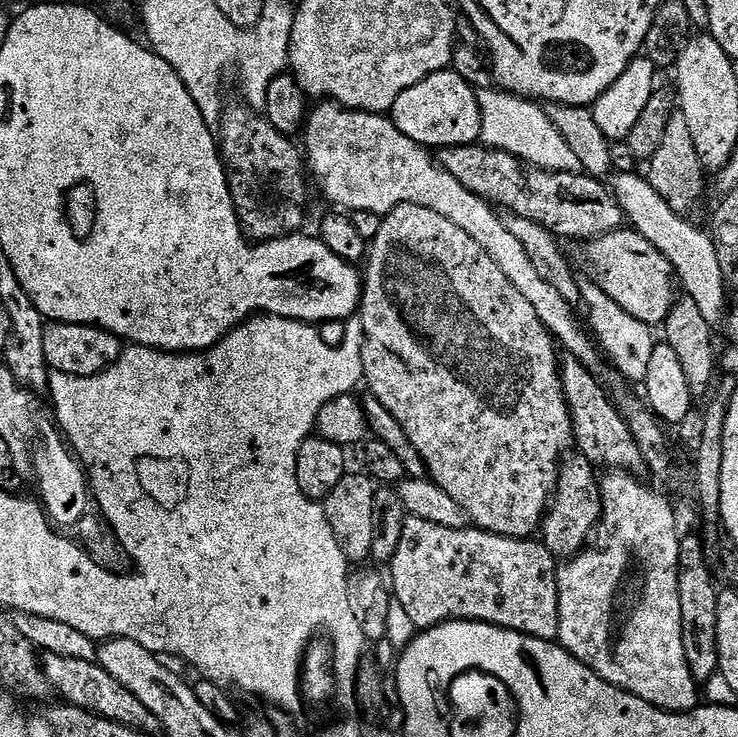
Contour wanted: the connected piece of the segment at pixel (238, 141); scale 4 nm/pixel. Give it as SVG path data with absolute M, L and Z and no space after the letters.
M229 103L225 107L218 125L218 147L220 150L220 159L224 162L224 171L228 174L228 189L232 195L232 201L236 207L236 216L240 219L240 227L253 241L267 242L269 240L282 240L286 236L299 233L304 224L304 211L308 208L308 184L304 181L304 172L306 176L306 164L302 159L302 152L299 147L291 144L293 142L287 135L280 133L257 109L249 106L247 103L240 104Z

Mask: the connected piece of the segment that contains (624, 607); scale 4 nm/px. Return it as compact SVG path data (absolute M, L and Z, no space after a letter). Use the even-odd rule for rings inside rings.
M618 464L593 467L592 481L596 483L596 507L598 516L604 519L604 529L593 548L581 547L572 557L555 561L552 570L556 595L555 647L616 692L624 692L669 714L688 712L697 707L700 692L684 656L678 610L678 513L659 481L649 483Z

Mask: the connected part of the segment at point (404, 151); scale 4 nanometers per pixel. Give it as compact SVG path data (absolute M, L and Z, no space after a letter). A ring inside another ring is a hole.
M320 102L316 109L314 107L307 113L306 123L302 129L304 136L303 151L306 153L306 164L314 175L320 179L320 188L324 191L324 196L332 204L337 204L337 209L351 214L356 211L372 211L374 214L385 217L389 212L393 212L398 206L403 204L413 204L414 206L424 206L426 210L434 210L434 214L442 214L442 218L450 218L458 230L466 230L474 242L478 242L490 258L501 267L502 274L510 280L526 302L534 307L534 312L539 320L547 327L548 332L557 334L565 343L578 360L582 362L589 370L595 369L594 350L590 348L590 342L586 342L570 315L570 310L566 303L555 292L554 287L544 285L542 276L539 274L537 267L531 262L529 255L526 254L522 242L510 233L507 223L502 219L487 200L483 200L478 194L466 190L462 182L456 178L436 161L431 160L429 149L420 147L387 115L377 114L374 112L354 112L350 108L343 108L341 104L335 102Z

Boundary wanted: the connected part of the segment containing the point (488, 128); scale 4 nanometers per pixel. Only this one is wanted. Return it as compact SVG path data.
M495 87L481 88L476 93L482 114L482 130L480 140L483 147L495 148L498 152L508 152L511 156L524 161L525 164L540 168L542 174L554 176L578 176L584 168L578 158L559 133L550 125L543 107L531 99L512 95L497 90Z

